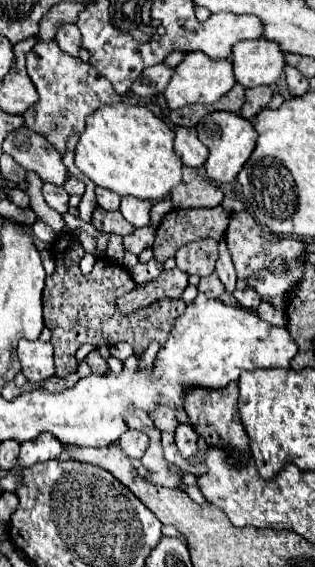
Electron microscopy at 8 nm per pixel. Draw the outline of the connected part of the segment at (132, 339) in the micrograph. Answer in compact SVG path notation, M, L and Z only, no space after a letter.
M69 234L57 236L53 250L57 256L55 272L47 276L42 301L45 326L53 334L51 344L55 348L55 376L59 378L77 370L75 352L81 344L92 344L96 348L99 345L113 346L117 342L129 342L137 352L143 352L153 340L163 344L167 340L167 332L173 328L175 316L185 312L183 300L171 302L163 298L149 308L125 316L115 306L117 296L135 288L135 282L125 268L119 268L109 260L97 260L91 274L81 274L79 262L85 256L85 250L79 240Z

